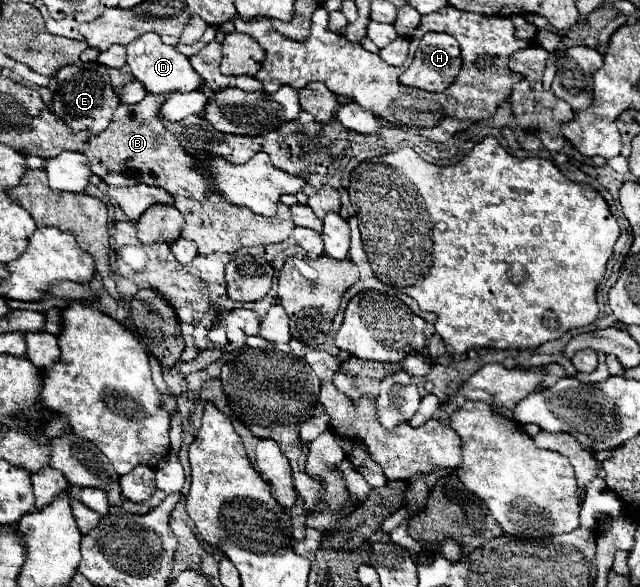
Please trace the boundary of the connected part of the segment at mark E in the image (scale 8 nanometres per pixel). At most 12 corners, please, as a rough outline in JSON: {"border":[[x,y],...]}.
{"border":[[102,64],[64,66],[50,104],[72,132],[100,134],[120,104]]}

